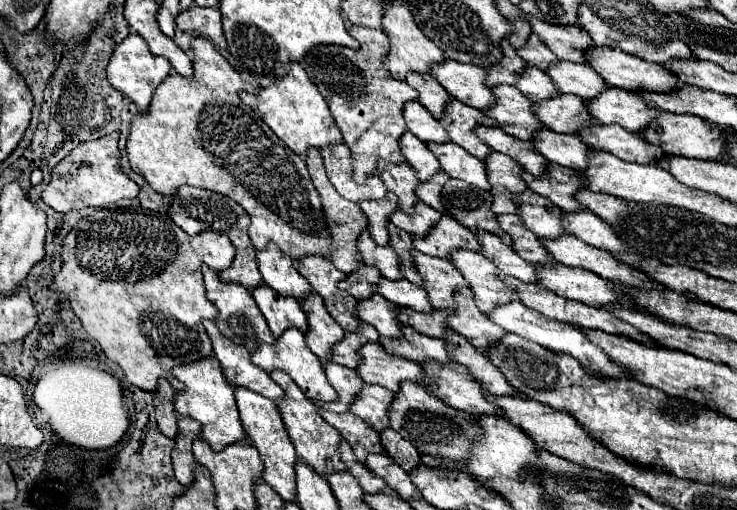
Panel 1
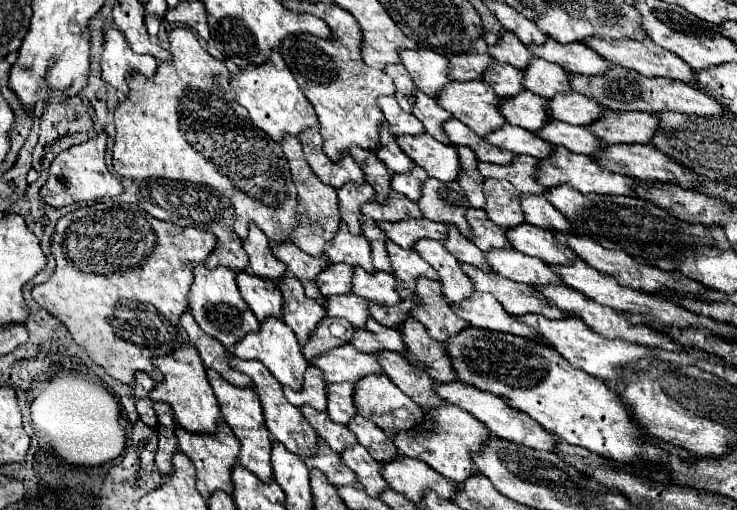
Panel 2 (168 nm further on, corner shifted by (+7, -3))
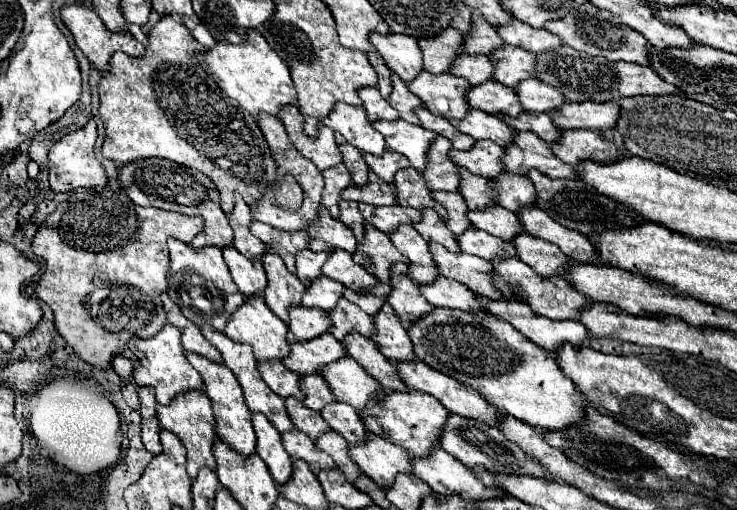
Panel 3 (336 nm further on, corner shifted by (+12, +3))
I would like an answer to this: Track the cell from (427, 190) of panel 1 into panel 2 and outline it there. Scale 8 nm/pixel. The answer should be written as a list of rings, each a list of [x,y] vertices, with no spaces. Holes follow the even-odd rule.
[[[413,167],[409,173],[395,173],[391,177],[391,189],[395,189],[397,193],[403,193],[411,201],[417,201],[421,197],[421,185],[427,177],[429,175],[425,173],[425,169],[419,169],[419,167]]]

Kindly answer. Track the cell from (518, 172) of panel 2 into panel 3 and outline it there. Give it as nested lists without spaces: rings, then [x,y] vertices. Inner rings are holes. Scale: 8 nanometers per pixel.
[[[478,141],[476,147],[472,147],[470,151],[452,149],[450,155],[452,155],[456,165],[466,167],[474,175],[500,177],[502,173],[506,173],[504,165],[502,165],[504,147],[500,147],[500,145],[492,143],[492,141]]]

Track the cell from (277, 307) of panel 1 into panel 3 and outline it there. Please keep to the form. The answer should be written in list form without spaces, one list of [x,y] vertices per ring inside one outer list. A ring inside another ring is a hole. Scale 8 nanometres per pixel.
[[[226,247],[222,249],[222,253],[224,253],[224,261],[232,273],[234,283],[246,297],[264,293],[264,289],[268,287],[268,279],[266,279],[266,271],[260,261],[246,259],[234,247]]]

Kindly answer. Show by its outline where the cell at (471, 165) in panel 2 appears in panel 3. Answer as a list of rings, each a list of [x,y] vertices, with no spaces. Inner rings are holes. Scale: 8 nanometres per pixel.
[[[446,137],[436,139],[428,151],[428,171],[424,171],[424,179],[432,189],[442,191],[458,191],[460,189],[460,167],[450,159],[448,151],[452,149],[452,143]]]

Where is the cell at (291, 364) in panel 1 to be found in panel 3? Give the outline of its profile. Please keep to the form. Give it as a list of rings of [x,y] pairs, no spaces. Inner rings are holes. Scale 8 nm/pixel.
[[[254,295],[252,299],[246,299],[244,307],[240,307],[240,311],[236,311],[236,315],[232,315],[232,319],[228,321],[228,327],[224,329],[224,333],[236,341],[236,343],[246,343],[252,345],[254,349],[254,357],[256,361],[264,363],[264,361],[282,361],[290,355],[290,343],[286,339],[288,333],[288,325],[284,321],[280,321],[264,303],[262,295]]]

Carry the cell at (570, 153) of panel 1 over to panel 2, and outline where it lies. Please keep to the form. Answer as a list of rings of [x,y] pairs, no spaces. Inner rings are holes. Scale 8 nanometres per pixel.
[[[503,125],[501,129],[497,129],[497,133],[489,133],[485,135],[485,141],[489,141],[491,145],[511,151],[515,155],[531,155],[535,159],[545,159],[551,155],[553,147],[547,141],[541,141],[537,135],[533,135],[531,131],[525,131],[521,127],[513,127],[513,125]]]

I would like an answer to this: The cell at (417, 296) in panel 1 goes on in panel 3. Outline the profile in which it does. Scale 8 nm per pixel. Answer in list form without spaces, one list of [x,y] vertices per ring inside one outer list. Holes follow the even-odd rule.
[[[340,249],[330,253],[328,261],[324,263],[322,273],[352,291],[370,291],[372,287],[378,285],[376,275],[368,273],[362,265],[354,263],[352,255],[348,251],[340,251]]]

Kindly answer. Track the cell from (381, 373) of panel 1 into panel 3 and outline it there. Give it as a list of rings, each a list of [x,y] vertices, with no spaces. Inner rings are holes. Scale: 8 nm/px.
[[[320,335],[316,339],[310,339],[308,343],[292,343],[292,353],[282,363],[288,365],[292,371],[300,375],[314,375],[320,373],[326,365],[346,357],[346,347],[332,335]]]

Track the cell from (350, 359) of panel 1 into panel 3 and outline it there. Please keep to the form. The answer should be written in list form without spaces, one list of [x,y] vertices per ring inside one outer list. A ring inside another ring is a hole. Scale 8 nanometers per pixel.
[[[292,307],[290,311],[290,331],[288,337],[292,341],[310,341],[330,331],[332,321],[326,311],[316,311],[308,307]]]

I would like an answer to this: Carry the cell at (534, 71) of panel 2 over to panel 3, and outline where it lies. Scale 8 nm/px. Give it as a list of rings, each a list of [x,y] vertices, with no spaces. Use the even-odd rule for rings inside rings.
[[[504,45],[502,51],[490,57],[496,63],[494,79],[500,81],[502,85],[516,87],[518,83],[536,77],[536,55],[532,55],[522,47]]]

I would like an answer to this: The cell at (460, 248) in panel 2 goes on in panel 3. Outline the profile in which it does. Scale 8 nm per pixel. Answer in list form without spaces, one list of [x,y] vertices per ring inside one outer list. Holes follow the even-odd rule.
[[[434,209],[422,211],[422,221],[416,223],[414,227],[416,227],[416,231],[420,231],[420,235],[426,241],[436,241],[452,253],[462,253],[460,245],[456,241],[456,235],[446,227],[446,223],[440,219],[440,215]]]

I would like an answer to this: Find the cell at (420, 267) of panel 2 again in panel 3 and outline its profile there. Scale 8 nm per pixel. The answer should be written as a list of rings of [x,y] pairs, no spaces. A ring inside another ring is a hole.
[[[366,223],[366,239],[358,245],[356,253],[352,255],[356,263],[360,263],[364,269],[372,271],[382,283],[390,283],[390,267],[394,263],[408,263],[400,251],[396,251],[390,237]]]

